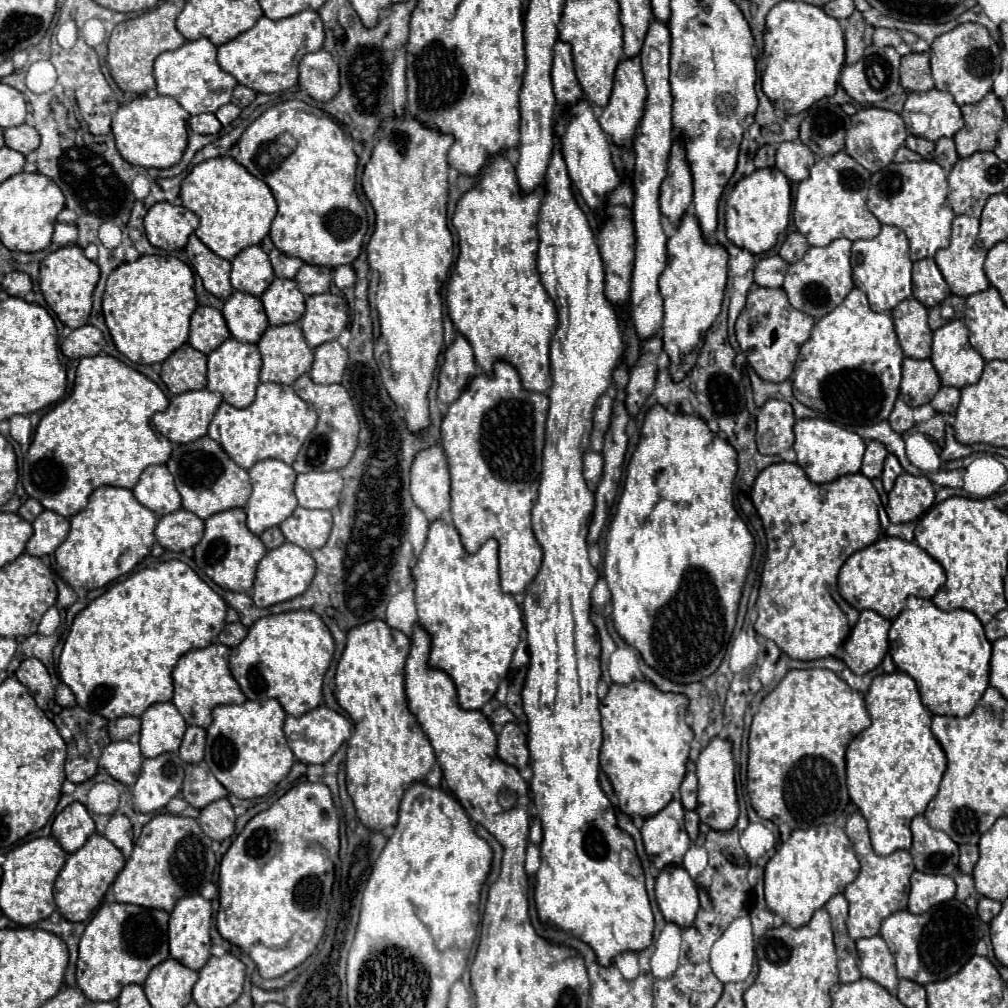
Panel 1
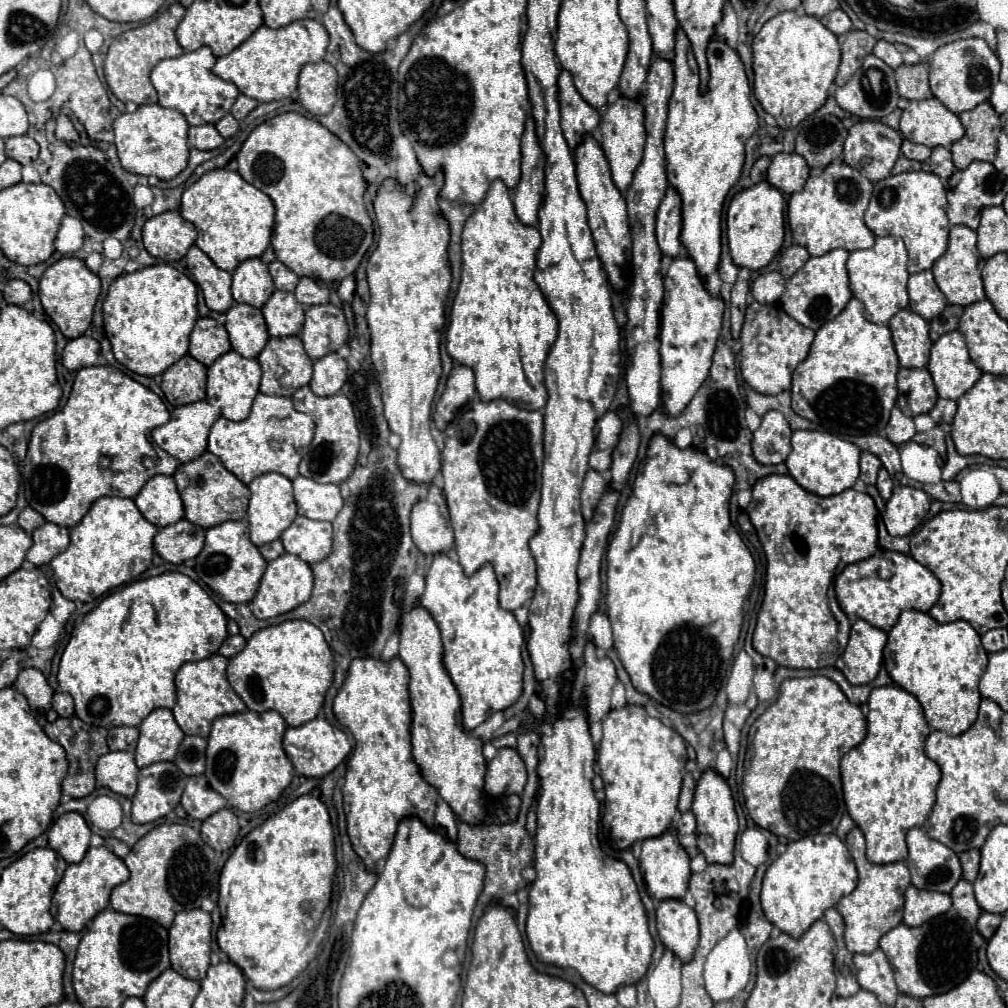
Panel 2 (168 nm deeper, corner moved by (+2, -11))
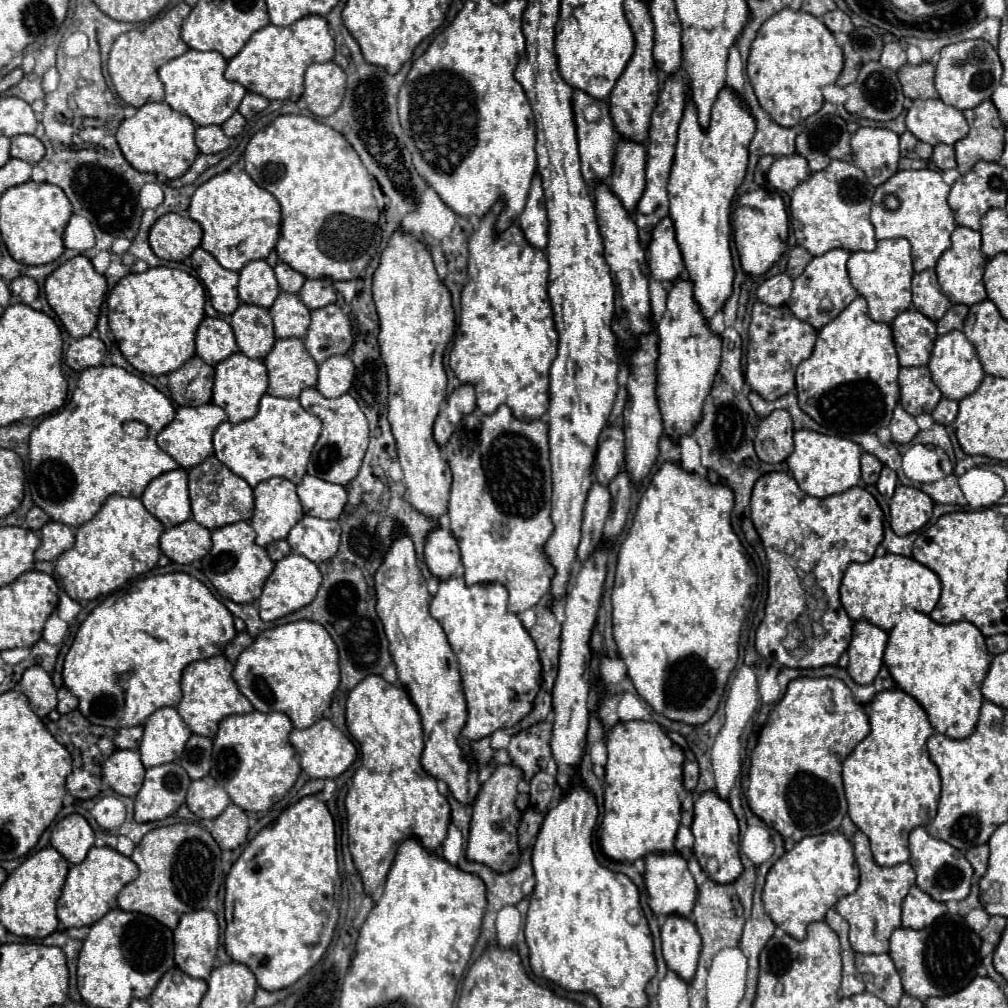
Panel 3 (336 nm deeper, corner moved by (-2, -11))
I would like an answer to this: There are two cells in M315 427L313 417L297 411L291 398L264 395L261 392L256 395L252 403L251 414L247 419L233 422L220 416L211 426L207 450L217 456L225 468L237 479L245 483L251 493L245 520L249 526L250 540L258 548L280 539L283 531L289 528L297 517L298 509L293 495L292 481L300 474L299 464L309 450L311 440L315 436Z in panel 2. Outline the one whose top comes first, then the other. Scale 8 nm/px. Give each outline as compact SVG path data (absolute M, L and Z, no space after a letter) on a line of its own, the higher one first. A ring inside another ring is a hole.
M260 392L252 403L251 414L247 419L233 422L220 416L213 423L208 435L207 450L217 456L225 468L247 486L253 479L265 473L281 473L281 475L293 481L300 474L299 464L309 450L311 440L315 436L315 427L313 417L307 415L307 413L297 411L291 398L264 395Z
M281 473L259 475L249 483L248 488L251 495L245 520L249 526L250 540L259 548L261 545L280 539L283 531L296 519L298 509L293 495L292 481Z

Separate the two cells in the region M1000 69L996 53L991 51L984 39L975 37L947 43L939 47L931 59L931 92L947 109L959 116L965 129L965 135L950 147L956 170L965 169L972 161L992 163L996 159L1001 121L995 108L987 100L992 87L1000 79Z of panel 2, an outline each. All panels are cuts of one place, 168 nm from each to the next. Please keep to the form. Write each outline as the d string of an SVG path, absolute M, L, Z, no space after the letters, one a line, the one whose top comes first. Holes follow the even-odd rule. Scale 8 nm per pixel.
M967 38L947 43L939 47L931 59L929 83L931 92L947 109L959 116L964 111L975 109L980 103L986 103L1000 79L1001 64L996 53L991 51L984 39Z
M990 102L959 114L965 135L950 147L956 170L963 170L972 161L992 163L998 151L1001 121Z

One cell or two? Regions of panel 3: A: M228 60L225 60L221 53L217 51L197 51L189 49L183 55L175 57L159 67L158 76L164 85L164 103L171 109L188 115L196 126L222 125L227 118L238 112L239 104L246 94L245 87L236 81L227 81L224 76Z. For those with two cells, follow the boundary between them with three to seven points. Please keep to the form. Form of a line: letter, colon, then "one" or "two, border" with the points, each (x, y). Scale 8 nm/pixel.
A: one

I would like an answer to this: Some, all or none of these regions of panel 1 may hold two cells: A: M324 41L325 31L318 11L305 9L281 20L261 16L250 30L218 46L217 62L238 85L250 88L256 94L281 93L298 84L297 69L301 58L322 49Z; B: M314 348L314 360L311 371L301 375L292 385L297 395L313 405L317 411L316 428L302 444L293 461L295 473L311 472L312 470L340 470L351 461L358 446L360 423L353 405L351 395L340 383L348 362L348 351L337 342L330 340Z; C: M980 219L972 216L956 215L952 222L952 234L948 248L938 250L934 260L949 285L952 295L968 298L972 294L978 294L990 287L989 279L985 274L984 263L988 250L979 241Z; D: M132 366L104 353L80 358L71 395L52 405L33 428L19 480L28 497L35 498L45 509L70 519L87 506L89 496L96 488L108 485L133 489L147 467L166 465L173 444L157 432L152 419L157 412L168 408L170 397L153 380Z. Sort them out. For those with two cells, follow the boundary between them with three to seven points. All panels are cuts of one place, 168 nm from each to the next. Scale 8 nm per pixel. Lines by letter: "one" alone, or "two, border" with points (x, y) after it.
A: one
B: two, border (307, 375), (316, 383), (339, 383)
C: one
D: one

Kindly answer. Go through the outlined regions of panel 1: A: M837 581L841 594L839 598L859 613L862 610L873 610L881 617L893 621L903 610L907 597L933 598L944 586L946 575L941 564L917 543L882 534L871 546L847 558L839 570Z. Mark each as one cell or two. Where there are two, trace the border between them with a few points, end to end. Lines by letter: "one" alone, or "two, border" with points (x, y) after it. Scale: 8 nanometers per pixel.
A: one

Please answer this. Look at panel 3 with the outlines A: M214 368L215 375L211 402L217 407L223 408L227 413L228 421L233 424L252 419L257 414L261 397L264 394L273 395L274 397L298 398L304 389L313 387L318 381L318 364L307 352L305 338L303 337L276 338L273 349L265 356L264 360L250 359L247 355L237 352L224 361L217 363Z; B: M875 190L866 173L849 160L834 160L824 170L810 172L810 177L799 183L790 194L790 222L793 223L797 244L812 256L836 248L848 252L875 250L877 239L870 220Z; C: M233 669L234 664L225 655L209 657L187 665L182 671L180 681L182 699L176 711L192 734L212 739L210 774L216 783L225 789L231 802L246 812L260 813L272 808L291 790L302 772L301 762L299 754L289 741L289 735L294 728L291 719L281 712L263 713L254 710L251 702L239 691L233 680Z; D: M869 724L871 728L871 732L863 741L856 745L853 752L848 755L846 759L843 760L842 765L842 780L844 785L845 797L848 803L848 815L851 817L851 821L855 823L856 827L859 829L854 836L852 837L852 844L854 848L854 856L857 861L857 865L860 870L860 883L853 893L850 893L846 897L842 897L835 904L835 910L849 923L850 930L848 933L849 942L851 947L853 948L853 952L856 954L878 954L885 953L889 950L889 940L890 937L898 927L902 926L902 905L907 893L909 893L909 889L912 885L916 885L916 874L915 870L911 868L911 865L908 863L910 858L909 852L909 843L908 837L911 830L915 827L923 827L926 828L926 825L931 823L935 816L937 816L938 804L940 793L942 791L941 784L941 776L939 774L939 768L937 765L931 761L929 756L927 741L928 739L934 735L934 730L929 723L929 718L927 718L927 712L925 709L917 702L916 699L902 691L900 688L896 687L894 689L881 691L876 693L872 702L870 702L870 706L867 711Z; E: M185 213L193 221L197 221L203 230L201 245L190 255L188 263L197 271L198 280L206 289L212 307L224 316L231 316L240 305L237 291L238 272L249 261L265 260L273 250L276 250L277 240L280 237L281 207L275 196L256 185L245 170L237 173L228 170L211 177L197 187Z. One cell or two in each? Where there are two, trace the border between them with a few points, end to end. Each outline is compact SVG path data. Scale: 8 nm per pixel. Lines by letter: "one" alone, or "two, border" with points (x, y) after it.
A: two, border (264, 360), (267, 371), (266, 393)
B: one
C: two, border (253, 710), (226, 716), (218, 724), (213, 740)
D: two, border (859, 830), (868, 838), (872, 857), (879, 864), (892, 866), (907, 862)
E: two, border (200, 246), (223, 266), (237, 272)

